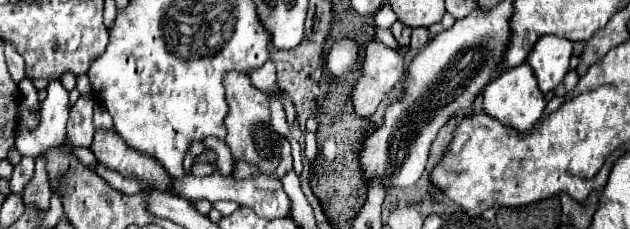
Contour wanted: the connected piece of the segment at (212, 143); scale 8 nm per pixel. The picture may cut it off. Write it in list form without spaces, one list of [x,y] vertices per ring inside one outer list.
[[[205,138],[203,144],[211,150],[215,150],[217,154],[217,170],[221,170],[221,174],[231,174],[231,152],[227,150],[225,142],[219,138]]]

